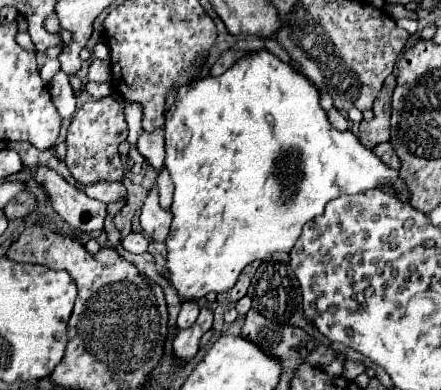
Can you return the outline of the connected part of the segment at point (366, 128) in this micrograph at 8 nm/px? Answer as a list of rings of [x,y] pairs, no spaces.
[[[390,75],[384,81],[384,87],[374,101],[374,107],[372,107],[374,119],[362,121],[358,127],[360,129],[360,141],[368,149],[374,149],[378,143],[390,141],[390,99],[392,99],[394,87],[396,87],[396,77]]]

